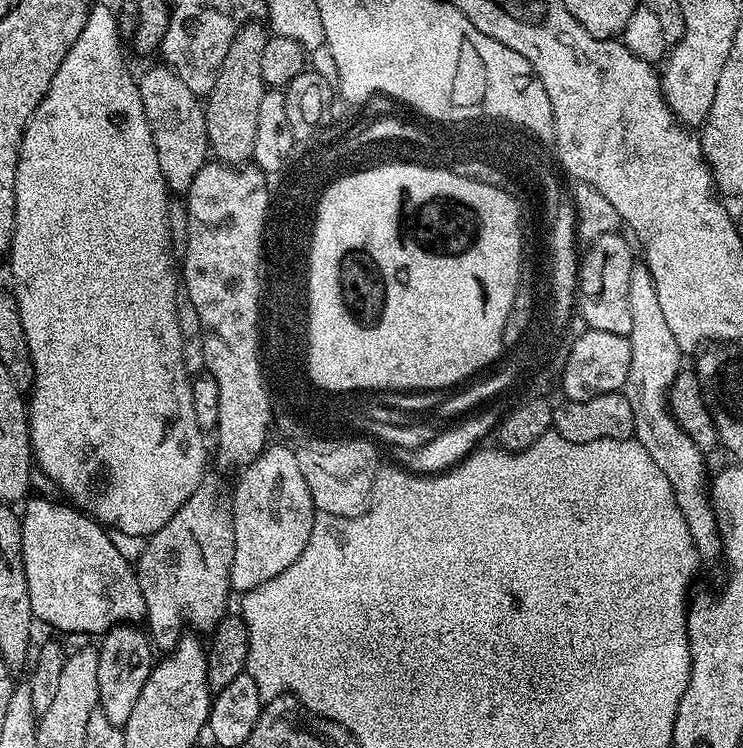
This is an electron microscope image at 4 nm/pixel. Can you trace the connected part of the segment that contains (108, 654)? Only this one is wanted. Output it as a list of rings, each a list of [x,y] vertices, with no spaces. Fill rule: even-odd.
[[[131,623],[118,624],[109,632],[103,633],[104,640],[98,645],[98,710],[110,718],[110,722],[123,726],[126,718],[134,711],[134,702],[146,686],[154,663],[154,645],[145,629]]]

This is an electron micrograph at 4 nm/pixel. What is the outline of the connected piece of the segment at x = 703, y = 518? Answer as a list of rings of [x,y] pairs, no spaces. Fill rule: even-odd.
[[[642,262],[632,265],[630,274],[630,334],[627,336],[630,342],[630,374],[626,374],[626,382],[623,386],[624,397],[630,402],[630,410],[634,410],[634,439],[644,447],[646,454],[654,458],[658,470],[666,474],[666,482],[670,482],[670,490],[674,490],[674,498],[678,502],[680,518],[686,522],[688,536],[692,545],[696,547],[696,555],[701,561],[719,561],[722,556],[722,541],[720,531],[716,525],[716,515],[712,509],[712,497],[710,495],[710,471],[704,465],[705,453],[701,452],[694,442],[690,442],[690,436],[678,426],[678,422],[668,410],[668,390],[672,387],[674,378],[682,371],[682,353],[678,342],[674,342],[674,334],[666,327],[666,317],[662,314],[658,303],[658,292],[654,290],[654,278],[650,278],[650,270]]]

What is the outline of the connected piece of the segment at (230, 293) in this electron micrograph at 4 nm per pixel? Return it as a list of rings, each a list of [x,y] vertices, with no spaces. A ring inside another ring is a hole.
[[[205,162],[202,166],[202,170],[198,170],[198,174],[194,174],[194,182],[190,182],[186,193],[186,203],[188,205],[188,237],[186,238],[186,258],[182,261],[182,288],[183,291],[190,298],[190,302],[194,302],[194,310],[198,310],[198,318],[202,322],[202,330],[204,331],[204,366],[206,371],[212,375],[214,382],[218,382],[218,422],[214,429],[214,435],[216,435],[216,448],[214,444],[214,452],[220,455],[220,460],[225,464],[226,467],[232,468],[235,464],[240,464],[239,466],[247,466],[255,456],[260,455],[264,451],[266,445],[262,442],[262,432],[254,432],[258,430],[260,426],[258,424],[264,424],[260,422],[260,418],[274,418],[274,416],[258,416],[258,414],[274,414],[273,410],[266,410],[266,412],[256,412],[256,418],[254,418],[254,408],[273,408],[273,406],[254,406],[254,400],[262,400],[270,395],[270,388],[266,385],[266,376],[254,376],[254,358],[262,358],[262,354],[254,354],[254,348],[262,348],[261,343],[259,342],[258,337],[256,337],[256,313],[260,310],[260,258],[262,262],[262,253],[266,248],[266,229],[268,226],[268,221],[270,219],[270,196],[268,200],[268,180],[269,177],[265,173],[261,172],[259,168],[255,166],[233,166],[221,162]]]

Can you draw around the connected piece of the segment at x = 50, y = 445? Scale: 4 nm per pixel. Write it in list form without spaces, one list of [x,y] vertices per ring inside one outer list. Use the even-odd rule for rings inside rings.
[[[104,4],[98,5],[97,8],[96,5],[89,7],[86,26],[82,26],[82,34],[78,34],[78,42],[74,42],[74,46],[70,46],[70,50],[66,54],[66,58],[62,58],[62,66],[58,66],[58,74],[54,74],[54,82],[50,86],[50,90],[46,90],[42,102],[34,110],[34,114],[24,131],[22,146],[20,147],[18,174],[14,182],[16,225],[14,226],[14,242],[12,243],[10,259],[12,259],[12,280],[16,283],[14,295],[18,302],[20,317],[22,318],[22,330],[26,330],[26,342],[30,346],[30,358],[34,364],[34,378],[32,379],[30,389],[32,400],[30,396],[26,407],[28,409],[28,433],[32,439],[32,454],[35,467],[39,471],[41,468],[69,496],[65,497],[75,507],[79,508],[81,512],[91,516],[93,520],[107,526],[109,529],[116,529],[125,534],[134,534],[135,536],[147,538],[153,536],[158,530],[162,530],[162,526],[166,526],[166,522],[170,522],[170,518],[174,518],[174,514],[178,514],[178,510],[184,505],[186,498],[190,498],[194,494],[194,490],[198,490],[198,486],[204,481],[206,475],[204,467],[208,464],[208,452],[210,456],[210,448],[209,445],[208,448],[204,445],[205,433],[198,426],[198,418],[194,418],[192,382],[189,373],[184,371],[184,363],[182,362],[182,334],[178,334],[178,314],[176,313],[178,264],[172,254],[170,230],[168,229],[168,202],[170,193],[168,191],[168,184],[162,178],[162,166],[158,166],[158,150],[154,150],[154,138],[152,137],[150,126],[146,122],[146,110],[142,106],[140,85],[137,77],[134,75],[134,72],[132,76],[127,62],[124,61],[123,54],[116,52],[120,48],[120,43],[122,43],[122,37],[120,35],[120,23],[116,21],[116,12],[113,9],[108,9]]]

